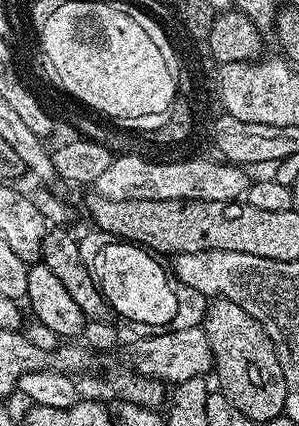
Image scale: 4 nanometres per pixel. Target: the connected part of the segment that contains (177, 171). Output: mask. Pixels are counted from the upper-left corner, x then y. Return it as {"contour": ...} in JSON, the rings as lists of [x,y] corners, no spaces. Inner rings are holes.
{"contour":[[[120,153],[113,158],[94,184],[97,195],[118,201],[222,201],[239,200],[248,189],[249,176],[234,163],[218,161],[144,161],[137,153]]]}

